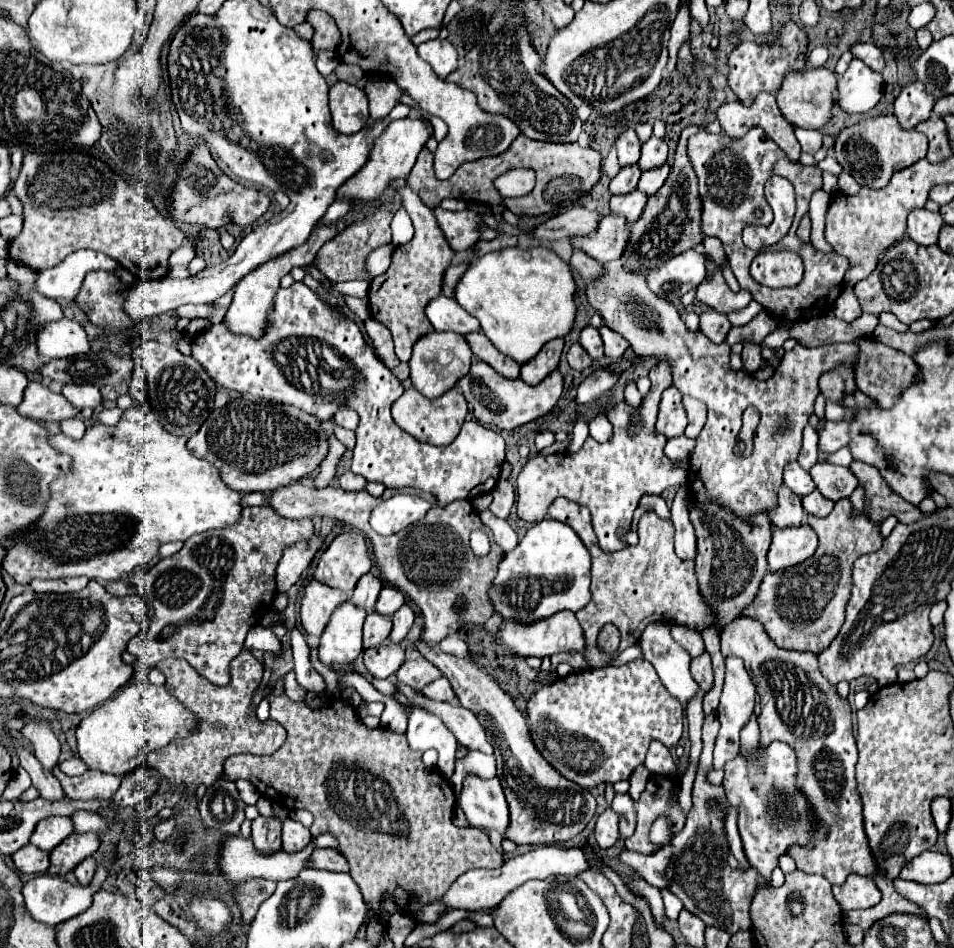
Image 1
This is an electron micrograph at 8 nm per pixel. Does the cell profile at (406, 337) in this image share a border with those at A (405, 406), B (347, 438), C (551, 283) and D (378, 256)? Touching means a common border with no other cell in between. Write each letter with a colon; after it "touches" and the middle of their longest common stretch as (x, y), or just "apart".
A: apart
B: apart
C: touches (426, 315)
D: touches (388, 265)

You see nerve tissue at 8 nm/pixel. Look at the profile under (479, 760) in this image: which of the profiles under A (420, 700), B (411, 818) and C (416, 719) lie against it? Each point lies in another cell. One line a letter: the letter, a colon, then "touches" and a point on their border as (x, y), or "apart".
A: touches (479, 751)
B: touches (450, 784)
C: touches (453, 768)

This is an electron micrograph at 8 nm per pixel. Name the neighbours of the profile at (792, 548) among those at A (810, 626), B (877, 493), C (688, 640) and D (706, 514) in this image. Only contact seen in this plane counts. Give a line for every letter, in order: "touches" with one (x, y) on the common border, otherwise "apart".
A: touches (805, 558)
B: apart
C: apart
D: touches (768, 551)

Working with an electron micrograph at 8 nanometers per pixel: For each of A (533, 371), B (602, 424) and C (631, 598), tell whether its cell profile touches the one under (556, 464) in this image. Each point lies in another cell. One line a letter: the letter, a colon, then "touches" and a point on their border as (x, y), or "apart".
A: apart
B: touches (612, 430)
C: touches (591, 522)

